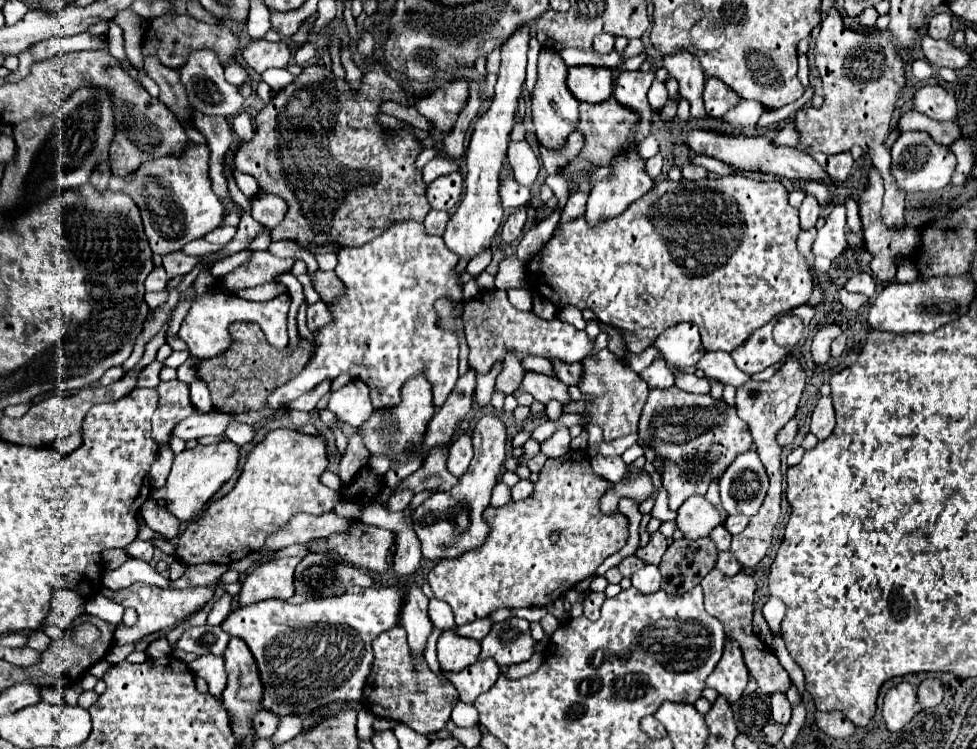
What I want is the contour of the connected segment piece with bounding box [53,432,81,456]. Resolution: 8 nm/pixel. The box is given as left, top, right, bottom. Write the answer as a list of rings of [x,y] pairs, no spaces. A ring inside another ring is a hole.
[[[77,432],[77,434],[73,434],[73,436],[69,436],[69,438],[63,438],[63,440],[57,440],[55,444],[53,444],[53,448],[61,454],[61,456],[65,456],[65,454],[71,454],[77,446],[81,444],[81,432]]]

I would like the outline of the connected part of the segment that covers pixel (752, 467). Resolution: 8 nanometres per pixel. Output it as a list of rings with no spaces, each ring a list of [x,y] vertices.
[[[755,450],[739,454],[719,480],[721,502],[727,514],[755,516],[769,488],[765,466]]]

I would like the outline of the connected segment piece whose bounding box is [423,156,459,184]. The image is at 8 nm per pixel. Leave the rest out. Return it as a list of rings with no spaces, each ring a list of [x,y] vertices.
[[[435,156],[425,168],[423,168],[423,178],[427,184],[431,184],[435,178],[443,176],[443,174],[449,174],[449,172],[457,172],[459,166],[455,160],[449,160],[445,156]]]

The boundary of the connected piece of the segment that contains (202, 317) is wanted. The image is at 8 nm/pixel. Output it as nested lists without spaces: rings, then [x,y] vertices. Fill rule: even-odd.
[[[209,292],[199,296],[191,310],[187,312],[185,320],[181,322],[179,328],[179,338],[189,346],[191,356],[197,358],[215,358],[217,354],[223,354],[223,350],[229,350],[229,328],[233,322],[257,322],[267,338],[267,342],[277,348],[283,350],[287,346],[287,312],[289,312],[291,300],[267,300],[267,302],[249,302],[249,300],[241,300],[235,294],[221,294],[217,292]]]

